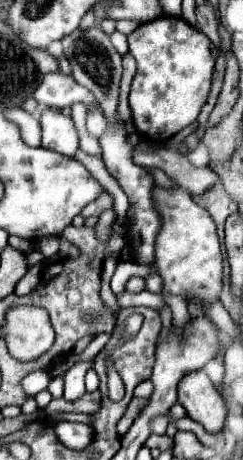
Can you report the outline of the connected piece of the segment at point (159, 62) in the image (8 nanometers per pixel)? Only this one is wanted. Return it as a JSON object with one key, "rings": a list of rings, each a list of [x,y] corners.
{"rings":[[[160,16],[128,34],[128,46],[138,64],[130,90],[136,132],[150,140],[170,140],[198,118],[208,98],[214,68],[210,40],[180,18]]]}

